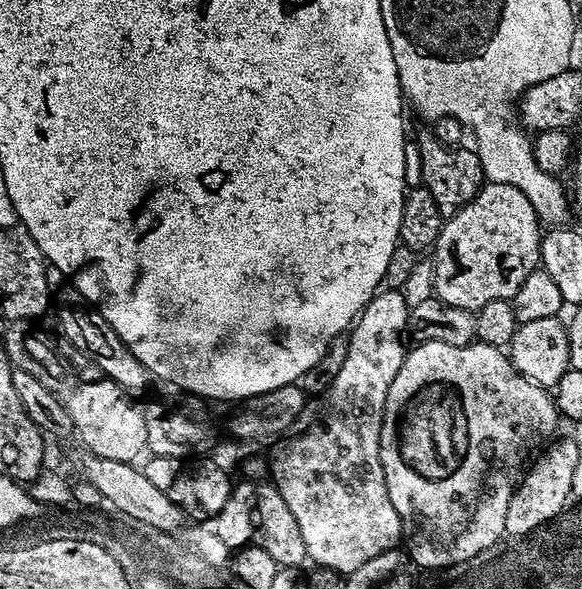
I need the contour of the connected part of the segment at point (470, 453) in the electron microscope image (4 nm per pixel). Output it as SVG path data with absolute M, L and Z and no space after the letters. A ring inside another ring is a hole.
M418 342L406 353L400 366L400 374L392 378L392 386L388 386L388 398L384 402L384 414L380 426L380 466L384 466L384 482L388 486L388 498L392 498L392 506L396 506L396 514L400 514L404 548L411 561L422 568L439 570L454 568L470 558L482 555L482 552L494 547L498 532L506 530L504 517L508 514L508 502L516 487L518 467L527 463L526 455L541 440L549 441L554 427L560 421L560 413L555 397L536 382L524 378L515 370L514 363L503 349L487 344L472 343L464 346L448 346L448 342Z

